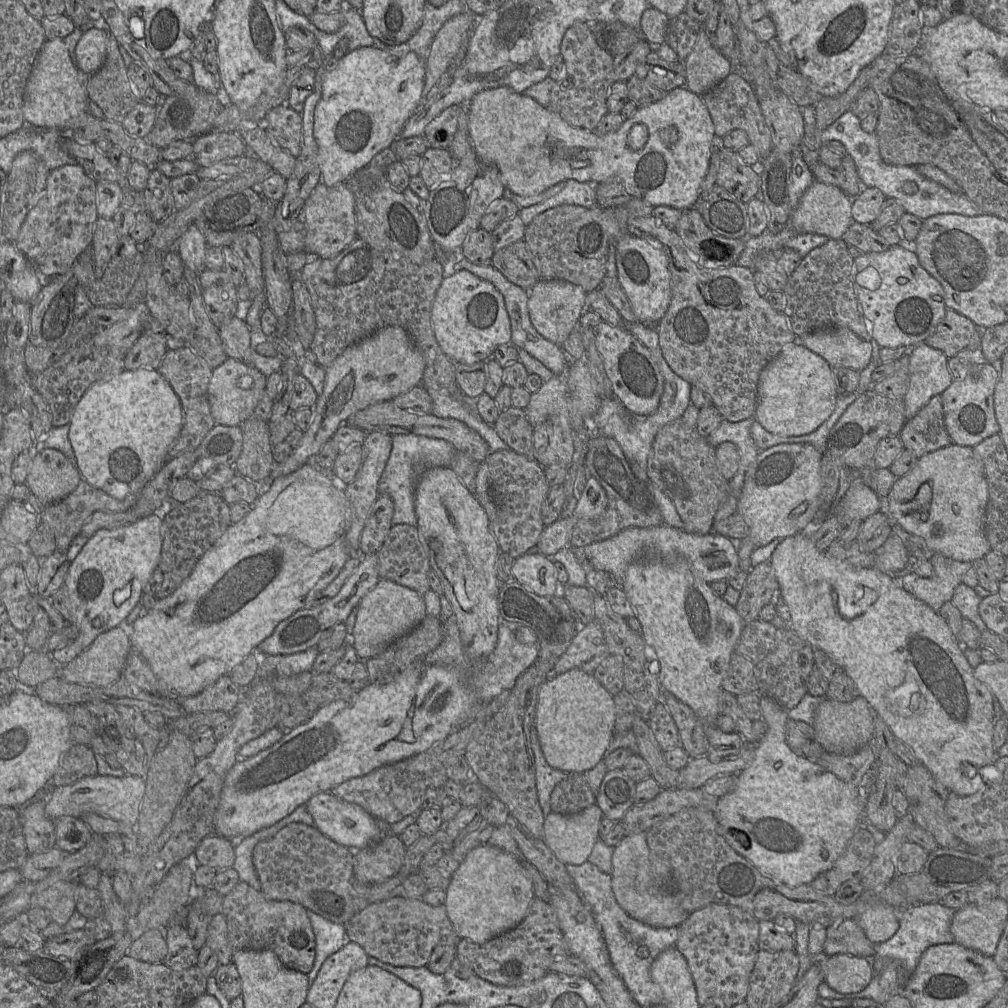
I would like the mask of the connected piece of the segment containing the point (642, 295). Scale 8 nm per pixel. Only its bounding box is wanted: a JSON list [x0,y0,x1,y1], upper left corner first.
[615,234,671,326]

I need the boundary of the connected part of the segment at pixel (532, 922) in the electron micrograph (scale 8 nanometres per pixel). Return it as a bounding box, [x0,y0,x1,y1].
[456,897,571,986]

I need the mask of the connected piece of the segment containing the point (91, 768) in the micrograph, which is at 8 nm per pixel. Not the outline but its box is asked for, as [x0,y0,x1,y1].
[50,744,97,787]

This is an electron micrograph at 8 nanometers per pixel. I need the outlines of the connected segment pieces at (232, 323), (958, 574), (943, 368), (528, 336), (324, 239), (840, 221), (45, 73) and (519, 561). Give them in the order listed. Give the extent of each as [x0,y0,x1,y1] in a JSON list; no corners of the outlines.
[[219,317,252,364],[900,553,972,612],[903,343,954,421],[461,263,566,375],[301,183,357,258],[791,180,852,239],[23,38,90,127],[512,552,557,596]]

